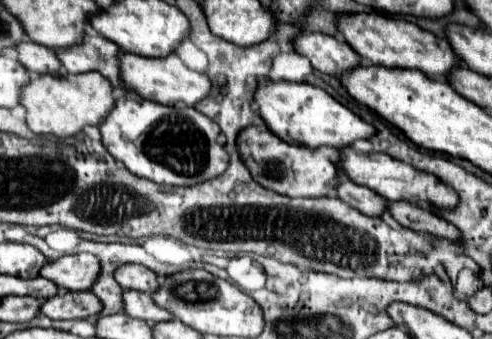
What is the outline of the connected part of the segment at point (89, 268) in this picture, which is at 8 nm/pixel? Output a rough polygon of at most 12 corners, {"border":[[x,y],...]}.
{"border":[[66,254],[40,276],[60,290],[90,290],[98,264],[92,254]]}

